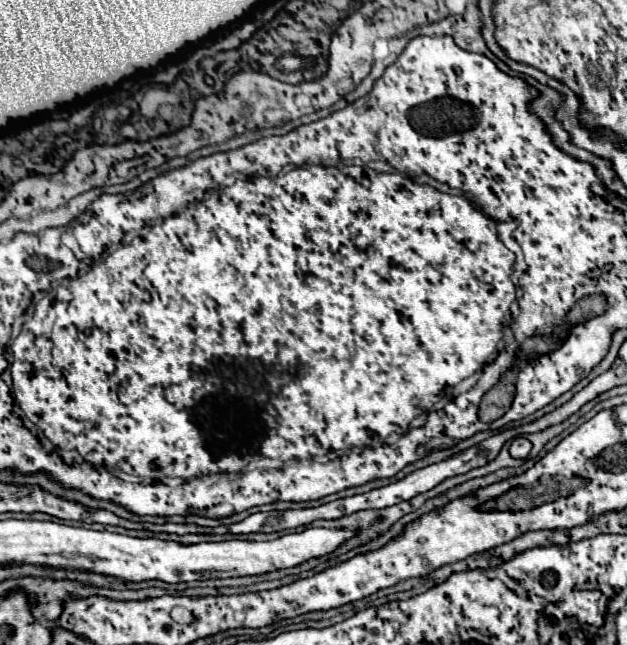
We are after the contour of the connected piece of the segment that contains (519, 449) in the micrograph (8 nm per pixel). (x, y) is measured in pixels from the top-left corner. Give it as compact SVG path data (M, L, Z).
M516 437L510 445L510 455L516 459L526 459L530 449L532 449L532 443L526 437Z

